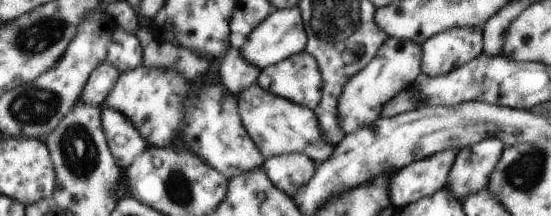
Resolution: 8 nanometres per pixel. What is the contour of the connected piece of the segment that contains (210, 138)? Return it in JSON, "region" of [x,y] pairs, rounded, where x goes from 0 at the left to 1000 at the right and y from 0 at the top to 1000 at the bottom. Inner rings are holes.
{"region":[[[247,310],[218,338],[194,444],[191,491],[221,523],[230,542],[263,639],[272,681],[299,681],[310,671],[323,634],[341,648],[339,681],[356,708],[368,745],[388,773],[397,801],[421,824],[441,796],[457,792],[475,769],[479,727],[468,704],[466,671],[454,648],[443,579],[437,569],[436,523],[430,514],[430,454],[421,449],[408,417],[397,352],[365,352],[359,375],[341,384],[321,338],[296,315]]]}

